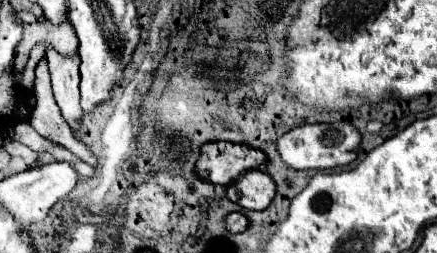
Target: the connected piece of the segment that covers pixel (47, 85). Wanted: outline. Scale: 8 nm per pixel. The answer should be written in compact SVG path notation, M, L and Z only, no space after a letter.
M41 60L35 68L35 94L37 94L37 106L31 112L29 124L45 138L65 146L67 150L77 154L83 162L94 167L97 165L97 157L83 144L75 142L71 128L59 114L59 108L55 106L53 94L51 94L51 82L49 82L49 70L47 62Z

